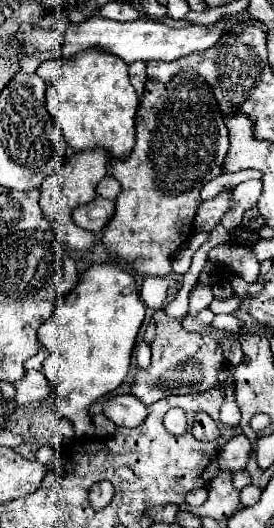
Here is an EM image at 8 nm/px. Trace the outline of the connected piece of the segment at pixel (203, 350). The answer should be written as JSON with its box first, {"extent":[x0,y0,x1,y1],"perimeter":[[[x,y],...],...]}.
{"extent":[131,310,225,404],"perimeter":[[[163,310],[155,312],[157,322],[157,336],[151,344],[151,364],[147,370],[137,370],[131,394],[137,396],[141,402],[153,404],[171,394],[189,394],[189,392],[203,392],[209,390],[217,382],[217,374],[221,366],[225,366],[225,358],[213,334],[191,334],[181,328],[181,318],[173,320],[167,318]]]}

